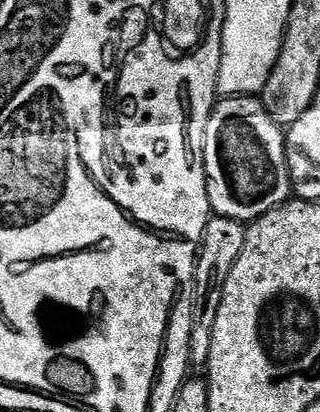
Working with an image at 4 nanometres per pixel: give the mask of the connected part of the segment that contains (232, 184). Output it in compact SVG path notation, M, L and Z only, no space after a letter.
M229 96L213 108L204 135L204 169L213 213L251 222L262 214L293 199L292 179L286 162L285 129L272 117L256 96Z

